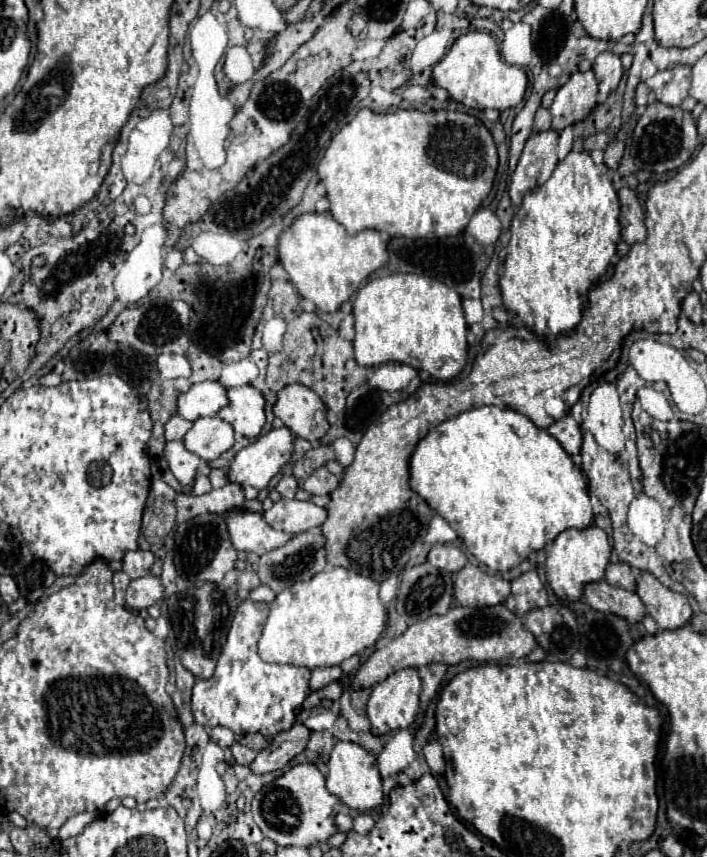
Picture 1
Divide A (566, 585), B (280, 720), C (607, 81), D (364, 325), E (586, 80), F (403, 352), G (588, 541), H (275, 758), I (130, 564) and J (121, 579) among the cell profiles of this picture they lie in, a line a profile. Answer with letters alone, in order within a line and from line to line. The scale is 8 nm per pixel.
A G
B
C
D F
E
H
I
J

